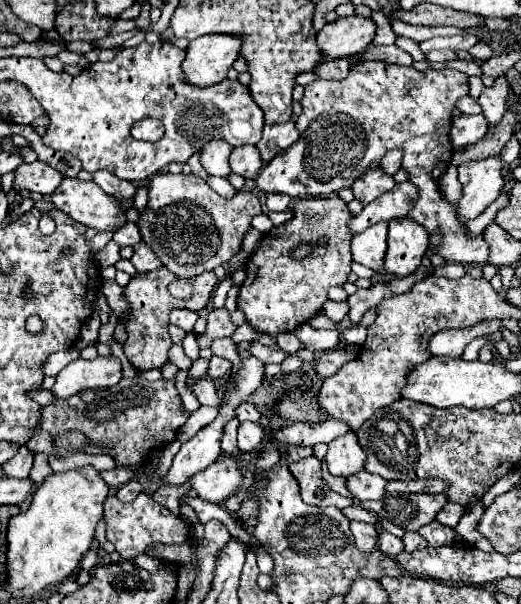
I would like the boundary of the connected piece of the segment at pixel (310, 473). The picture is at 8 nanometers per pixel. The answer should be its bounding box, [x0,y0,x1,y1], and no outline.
[289,457,353,509]

